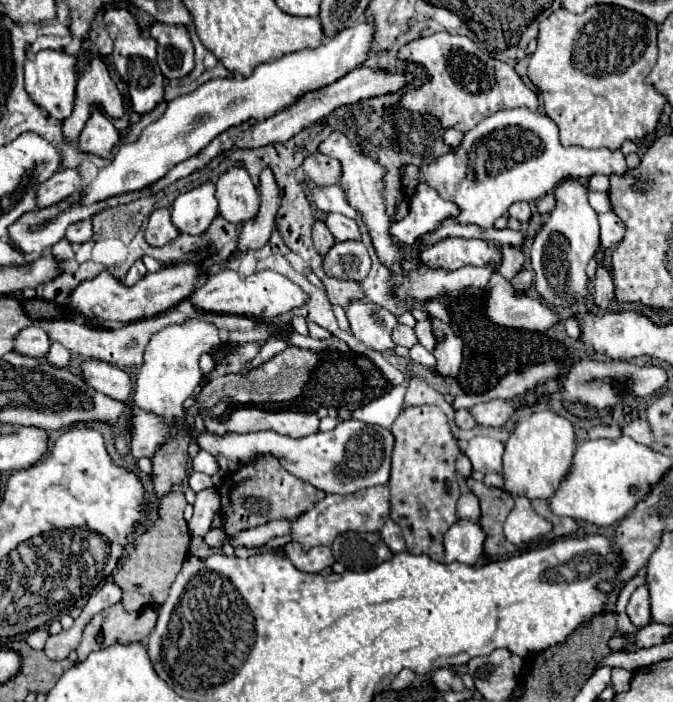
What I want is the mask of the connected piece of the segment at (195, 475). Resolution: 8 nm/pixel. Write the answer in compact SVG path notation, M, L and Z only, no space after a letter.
M190 472L186 480L188 480L188 486L190 486L192 490L196 490L196 492L200 492L202 488L210 488L210 486L212 486L210 476L200 474L200 472Z

